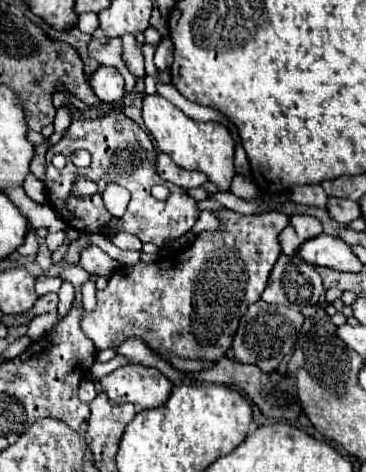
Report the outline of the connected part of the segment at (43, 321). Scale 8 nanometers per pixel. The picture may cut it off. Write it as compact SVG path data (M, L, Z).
M49 311L43 315L37 315L31 323L29 323L29 337L31 341L35 341L37 337L43 337L43 333L49 329L51 323L57 321L57 311Z

